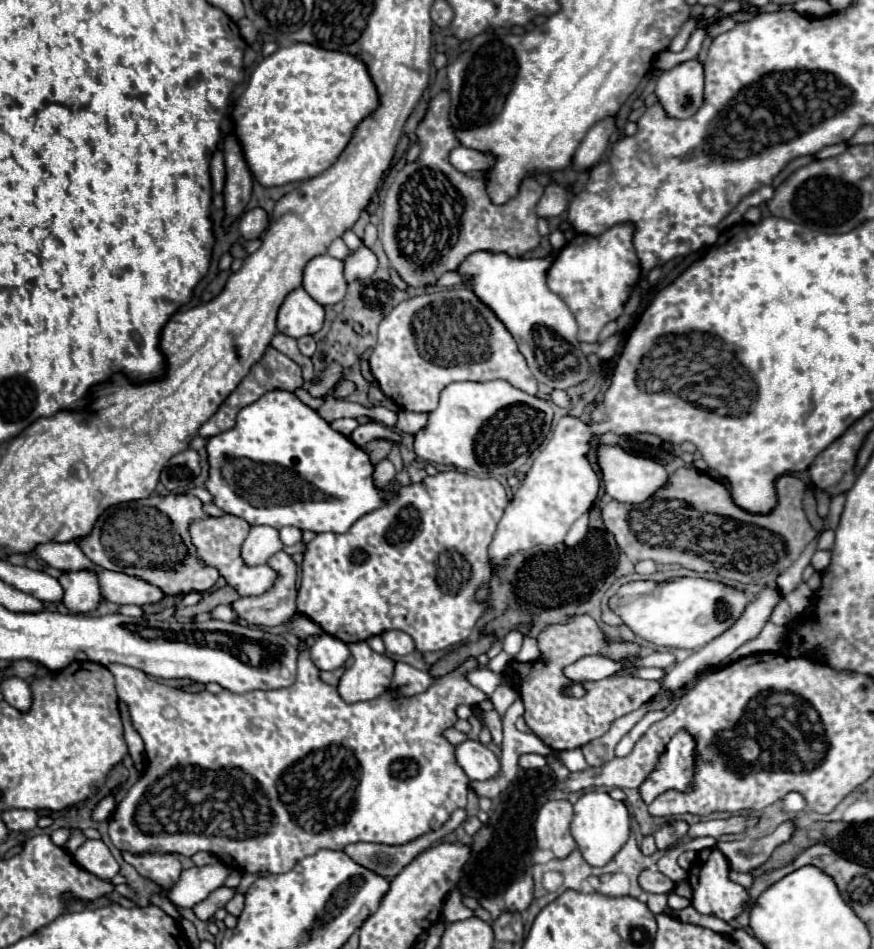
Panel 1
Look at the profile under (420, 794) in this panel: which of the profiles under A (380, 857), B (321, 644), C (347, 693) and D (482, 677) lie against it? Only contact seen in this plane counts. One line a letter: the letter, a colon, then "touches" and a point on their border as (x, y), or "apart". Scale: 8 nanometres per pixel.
A: touches (405, 842)
B: touches (312, 660)
C: touches (359, 700)
D: touches (477, 686)

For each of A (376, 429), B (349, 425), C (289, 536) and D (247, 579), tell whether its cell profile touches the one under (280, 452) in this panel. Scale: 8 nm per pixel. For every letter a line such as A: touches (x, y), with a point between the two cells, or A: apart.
A: touches (354, 442)
B: touches (338, 431)
C: touches (292, 526)
D: touches (241, 517)

